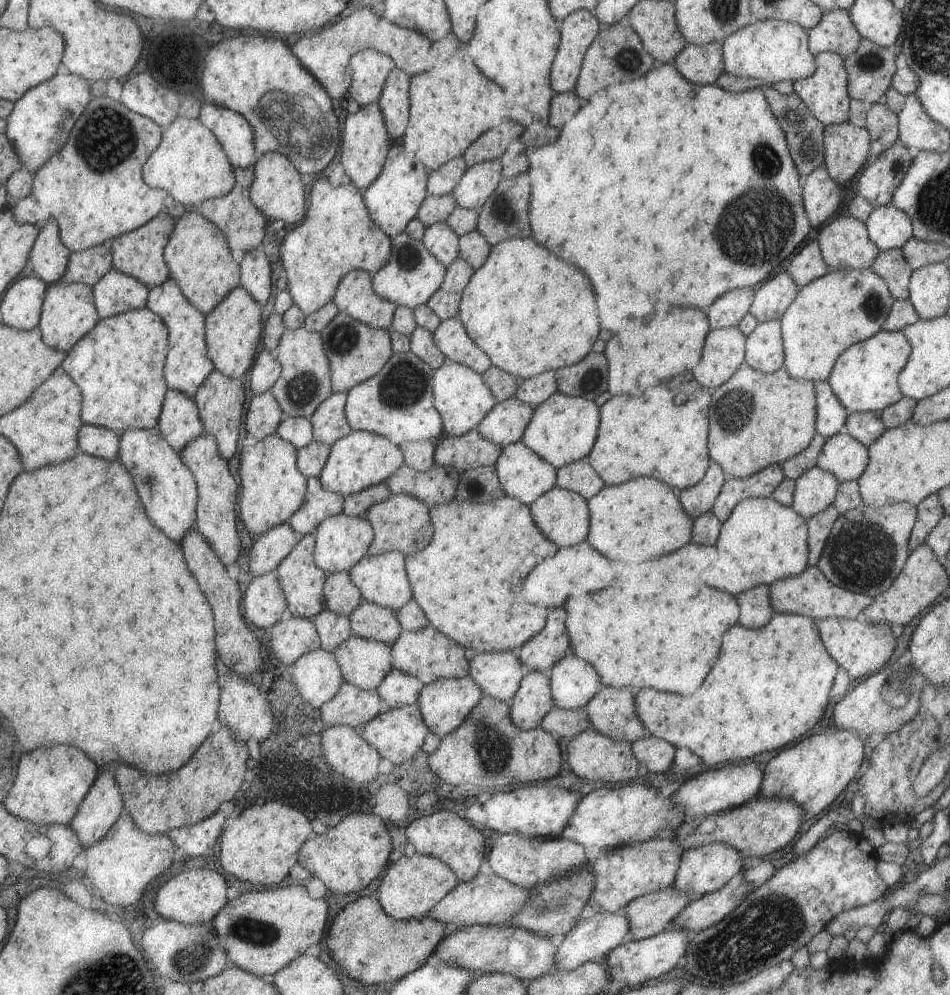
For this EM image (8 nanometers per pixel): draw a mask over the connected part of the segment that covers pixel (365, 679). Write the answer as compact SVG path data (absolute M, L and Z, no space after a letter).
M351 634L331 652L342 680L361 690L376 690L392 669L391 647Z

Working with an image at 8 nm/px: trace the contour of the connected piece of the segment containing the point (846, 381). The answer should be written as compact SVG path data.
M877 331L873 336L848 346L834 362L826 380L849 413L879 413L902 397L897 377L910 353L909 341L901 331Z

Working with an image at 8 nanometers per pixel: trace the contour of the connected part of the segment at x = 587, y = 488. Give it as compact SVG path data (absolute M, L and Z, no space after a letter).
M579 461L559 467L555 484L559 488L580 494L585 500L605 486L589 463Z

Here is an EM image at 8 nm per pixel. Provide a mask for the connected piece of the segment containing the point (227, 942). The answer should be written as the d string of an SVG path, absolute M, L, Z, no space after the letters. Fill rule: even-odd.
M287 885L285 887L256 888L245 892L229 901L211 923L223 948L228 954L231 966L237 965L241 970L249 971L260 978L269 978L289 961L300 957L306 948L318 944L323 938L327 924L329 908L325 900L310 898L304 885Z

